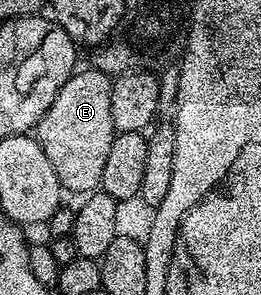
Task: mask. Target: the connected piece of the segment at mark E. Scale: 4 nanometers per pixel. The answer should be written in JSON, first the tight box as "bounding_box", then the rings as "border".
{"bounding_box":[34,69,117,196],"border":[[[77,69],[70,80],[62,84],[58,96],[54,96],[54,104],[46,108],[46,116],[42,116],[34,131],[42,152],[46,152],[46,160],[50,160],[50,164],[54,164],[54,172],[58,172],[61,187],[65,191],[73,190],[79,196],[100,190],[106,156],[117,136],[114,120],[110,116],[113,79],[101,70],[87,69]]]}

